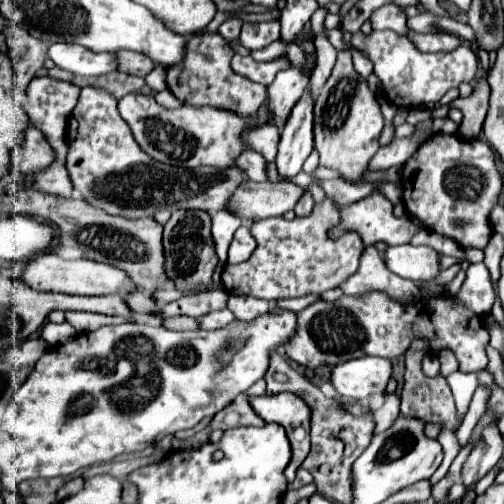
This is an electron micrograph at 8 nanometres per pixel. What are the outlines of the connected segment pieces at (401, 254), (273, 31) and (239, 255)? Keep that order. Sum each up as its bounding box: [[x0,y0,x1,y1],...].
[[383,246,439,284],[241,24,279,50],[229,224,255,264]]

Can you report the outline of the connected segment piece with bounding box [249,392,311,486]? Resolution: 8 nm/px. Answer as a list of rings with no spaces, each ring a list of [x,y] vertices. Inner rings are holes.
[[[287,392],[275,396],[257,396],[251,398],[249,404],[255,410],[255,414],[261,416],[265,422],[279,422],[279,426],[285,428],[293,452],[291,462],[285,468],[285,480],[287,486],[291,486],[297,468],[311,449],[309,406],[299,396]]]

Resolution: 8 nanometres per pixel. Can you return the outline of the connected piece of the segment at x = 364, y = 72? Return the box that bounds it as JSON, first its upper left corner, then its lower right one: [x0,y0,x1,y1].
[353,50,373,80]

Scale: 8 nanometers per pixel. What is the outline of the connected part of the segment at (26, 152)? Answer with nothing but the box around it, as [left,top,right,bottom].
[23,126,55,174]

